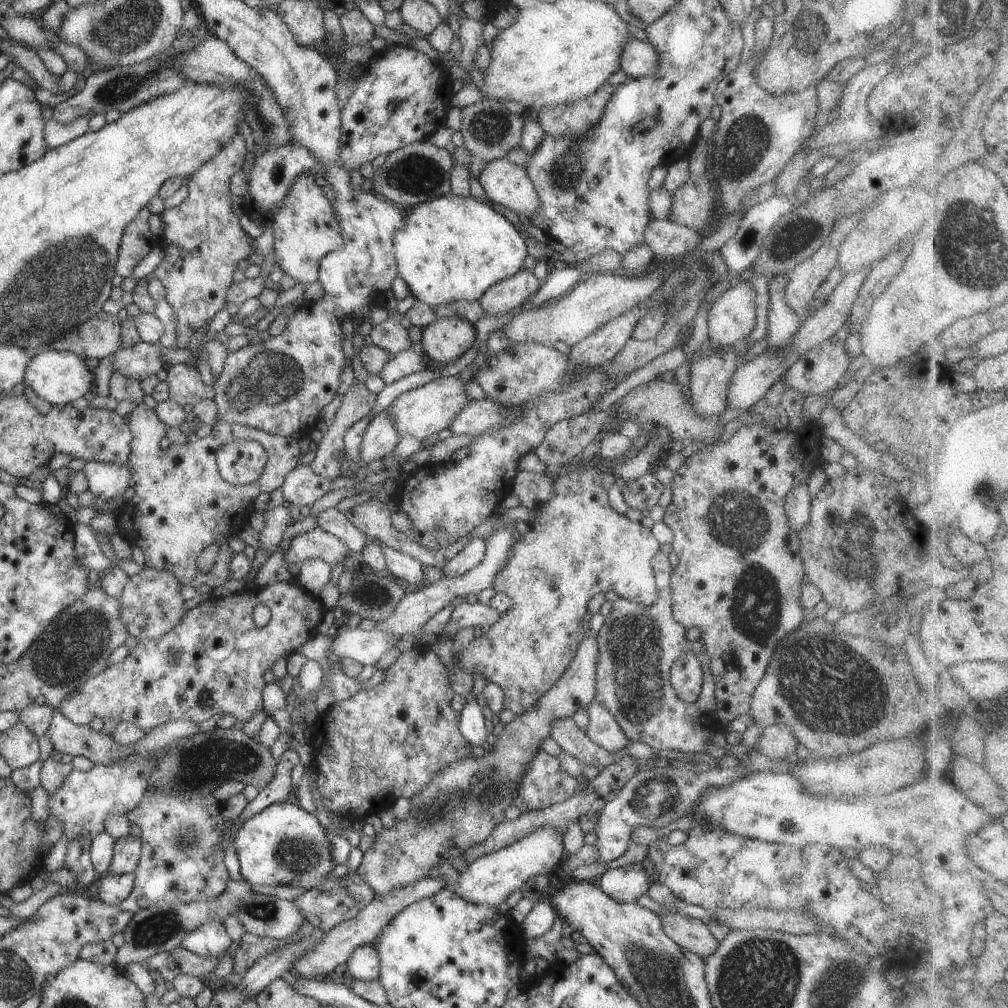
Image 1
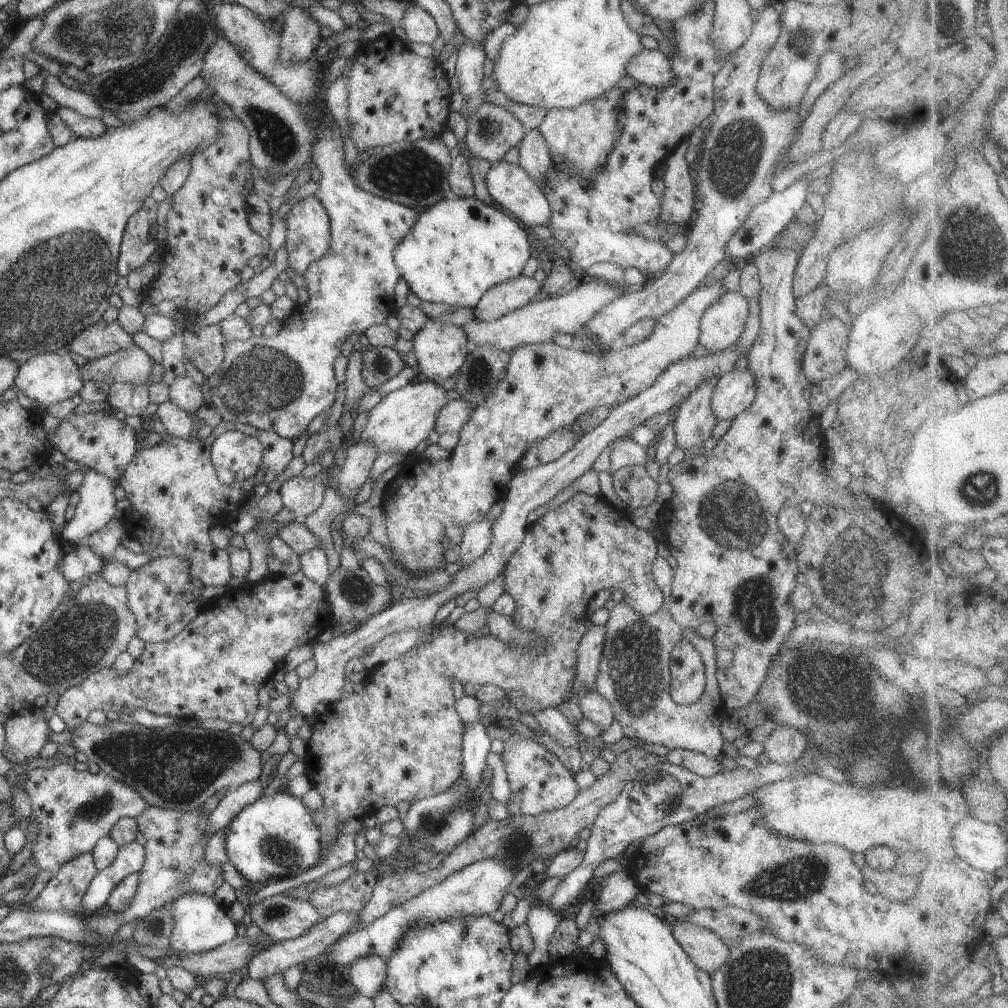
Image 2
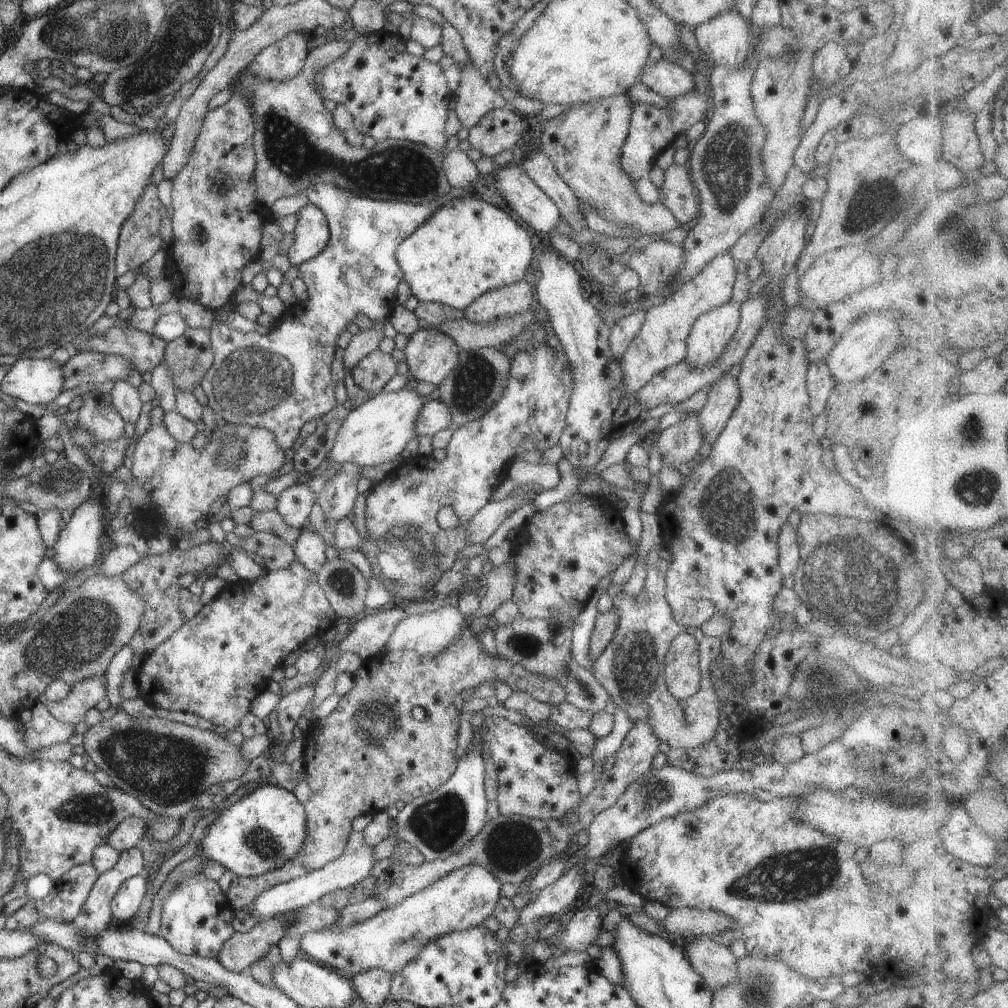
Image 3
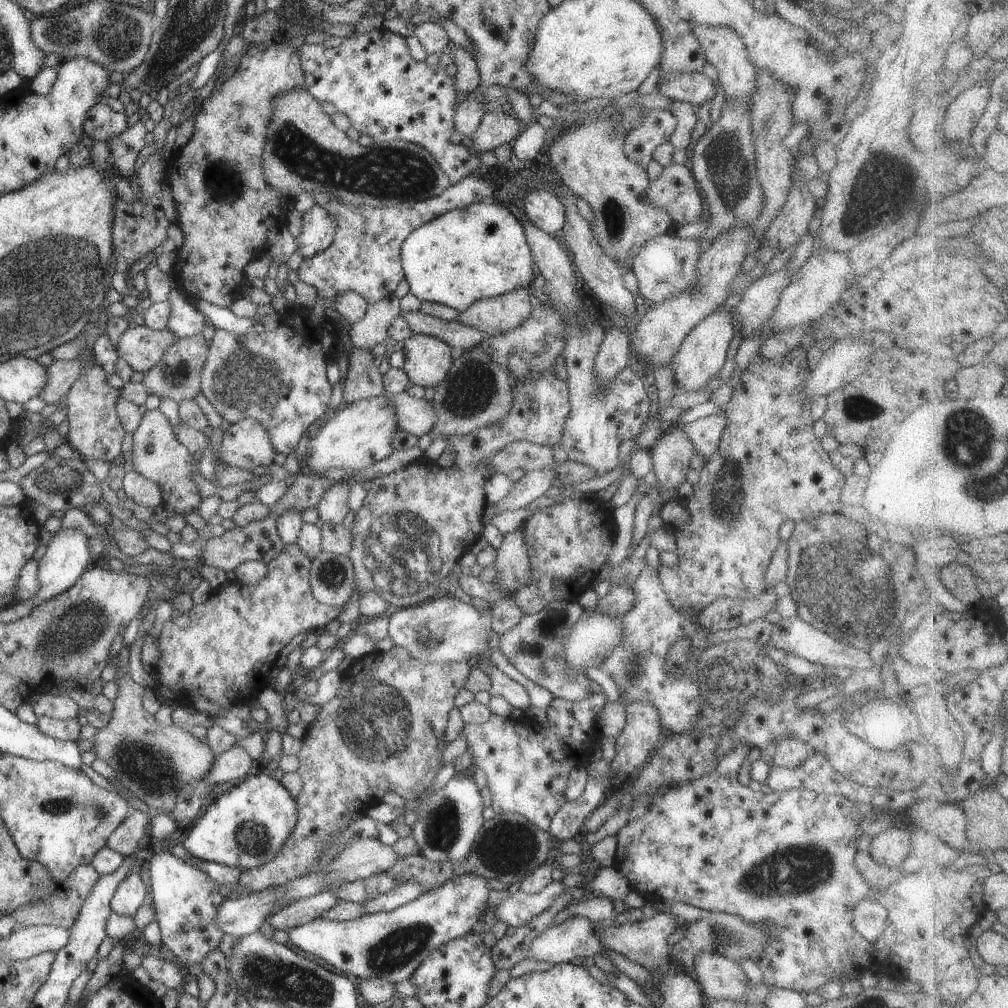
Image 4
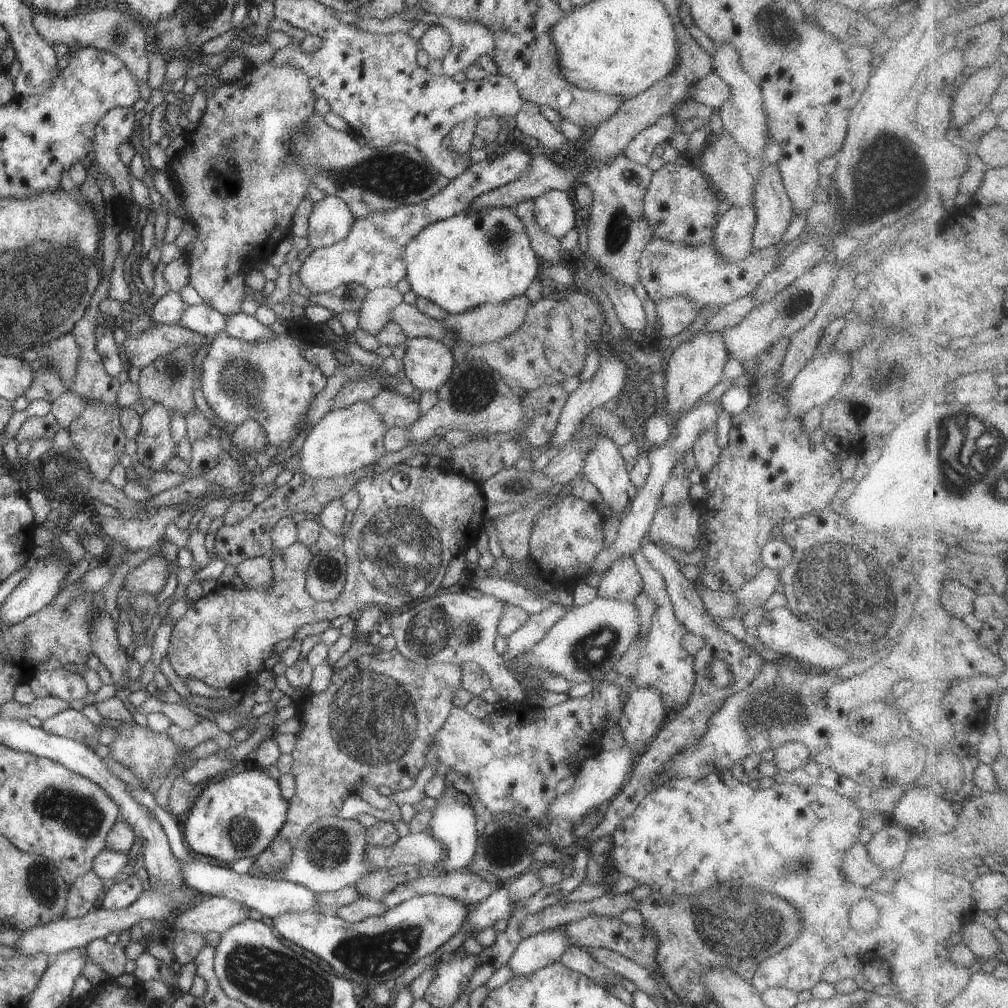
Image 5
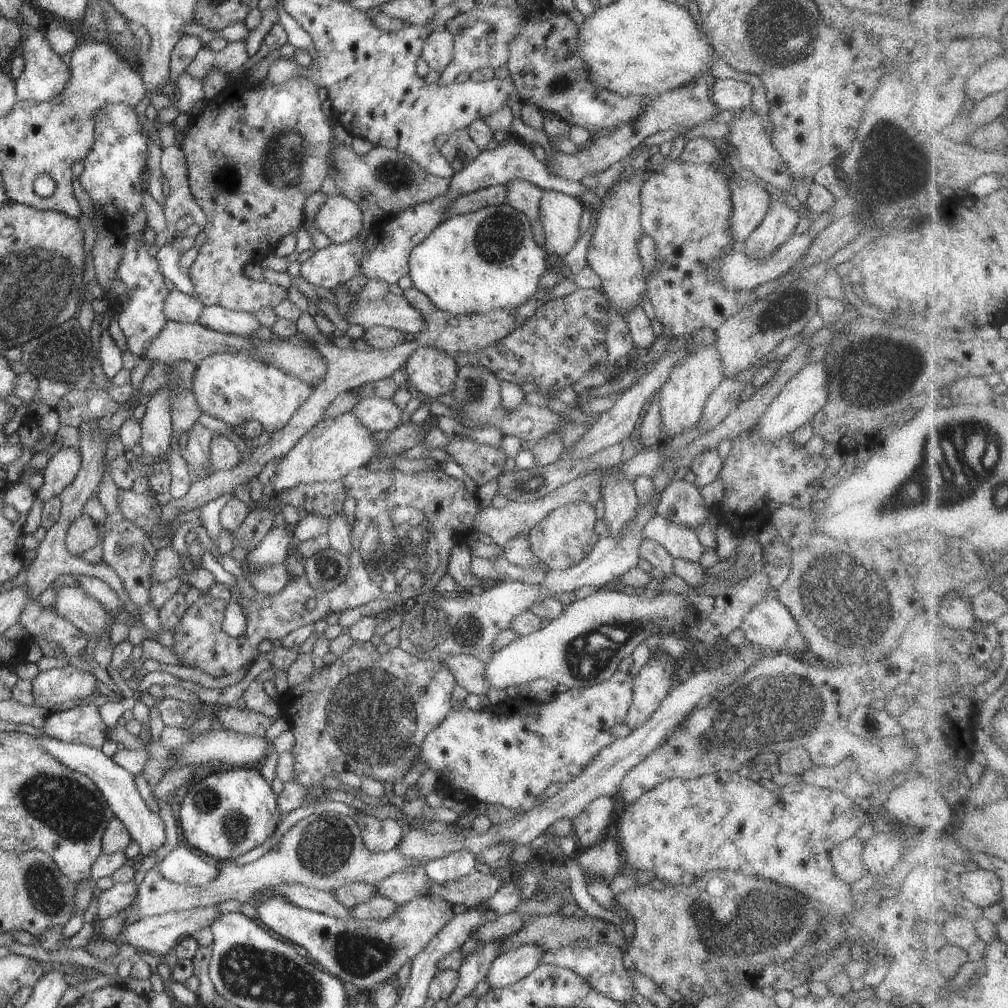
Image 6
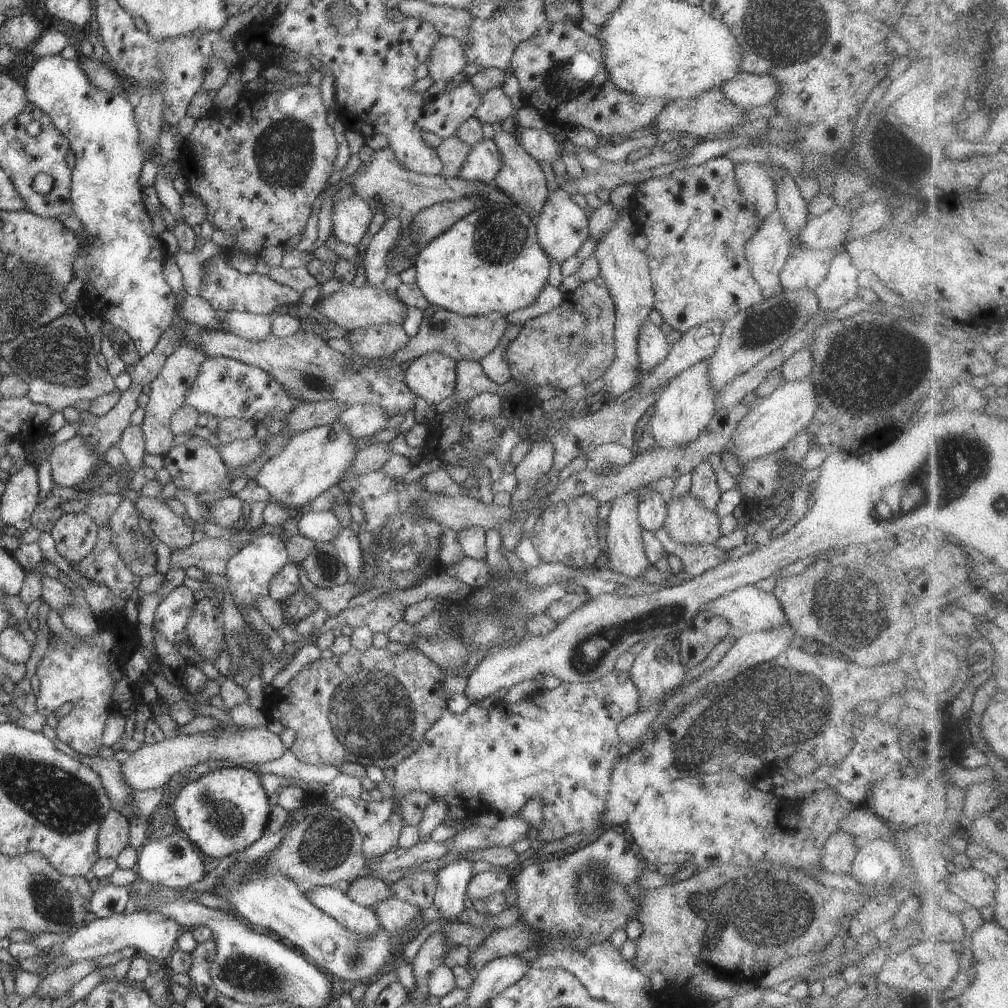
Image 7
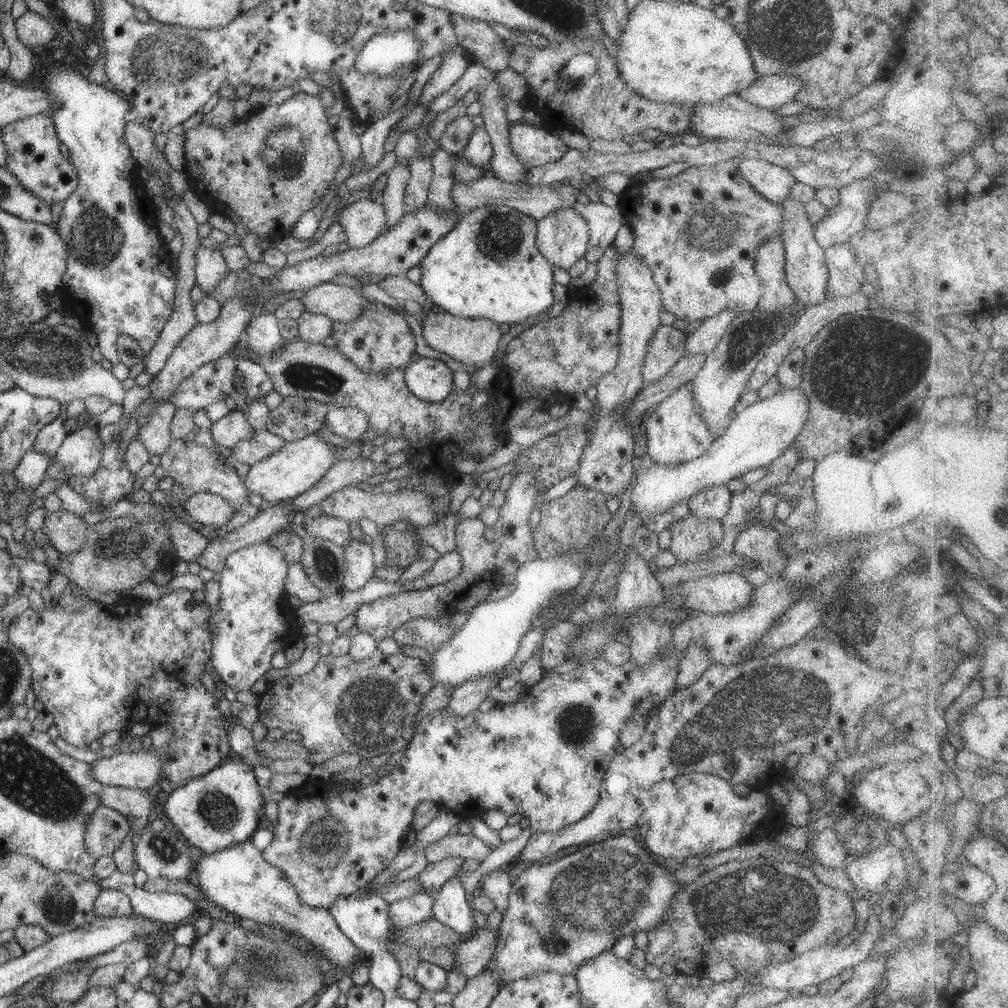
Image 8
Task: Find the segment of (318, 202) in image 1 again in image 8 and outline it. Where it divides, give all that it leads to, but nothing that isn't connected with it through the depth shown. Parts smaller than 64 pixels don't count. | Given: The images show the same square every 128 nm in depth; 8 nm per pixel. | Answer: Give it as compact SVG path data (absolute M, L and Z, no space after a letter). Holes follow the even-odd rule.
M370 198L358 199L339 212L338 222L345 230L345 242L352 249L370 244L380 236L386 222L386 213L381 203Z

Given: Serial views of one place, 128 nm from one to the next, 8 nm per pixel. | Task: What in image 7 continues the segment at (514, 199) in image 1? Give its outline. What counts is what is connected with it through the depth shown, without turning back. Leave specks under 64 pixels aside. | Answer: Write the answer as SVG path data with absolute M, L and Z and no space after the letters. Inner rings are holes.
M560 188L548 195L536 221L536 228L542 250L552 260L557 260L559 263L570 258L570 256L574 256L582 246L582 242L589 236L589 220L585 211L572 201L569 192Z

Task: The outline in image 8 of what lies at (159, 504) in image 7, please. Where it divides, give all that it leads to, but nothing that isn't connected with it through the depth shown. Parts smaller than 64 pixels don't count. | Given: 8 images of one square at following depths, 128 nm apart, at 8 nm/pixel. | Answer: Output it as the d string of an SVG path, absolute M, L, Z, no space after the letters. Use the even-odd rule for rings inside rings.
M167 516L165 522L176 556L186 562L195 562L210 542L199 531L192 529L178 517Z

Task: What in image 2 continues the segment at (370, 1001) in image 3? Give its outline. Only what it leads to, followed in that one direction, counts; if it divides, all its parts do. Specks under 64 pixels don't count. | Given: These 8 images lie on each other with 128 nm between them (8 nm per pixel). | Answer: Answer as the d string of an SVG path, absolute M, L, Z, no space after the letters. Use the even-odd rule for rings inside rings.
M378 955L358 957L350 964L349 981L360 995L374 998L384 988L387 977L387 962Z

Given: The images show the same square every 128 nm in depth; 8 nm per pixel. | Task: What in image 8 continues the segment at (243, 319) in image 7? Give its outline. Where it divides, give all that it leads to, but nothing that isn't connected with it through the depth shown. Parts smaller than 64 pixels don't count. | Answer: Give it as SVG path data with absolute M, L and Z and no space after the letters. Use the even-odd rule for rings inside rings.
M254 313L243 333L247 334L246 354L254 351L264 356L270 356L279 353L279 350L286 344L279 329L279 320L276 319L274 313Z

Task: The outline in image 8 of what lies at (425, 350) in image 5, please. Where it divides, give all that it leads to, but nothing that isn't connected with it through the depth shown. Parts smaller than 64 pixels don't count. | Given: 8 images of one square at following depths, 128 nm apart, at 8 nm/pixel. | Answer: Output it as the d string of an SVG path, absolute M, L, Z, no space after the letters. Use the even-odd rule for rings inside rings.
M416 356L408 363L405 381L413 395L430 403L442 402L455 388L453 372L440 360Z

